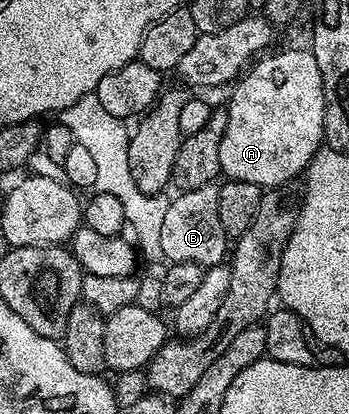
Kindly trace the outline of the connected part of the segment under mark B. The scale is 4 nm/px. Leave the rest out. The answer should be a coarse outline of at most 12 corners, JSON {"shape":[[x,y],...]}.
{"shape":[[215,183],[171,197],[161,226],[168,262],[224,264]]}

